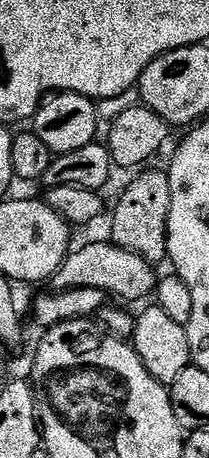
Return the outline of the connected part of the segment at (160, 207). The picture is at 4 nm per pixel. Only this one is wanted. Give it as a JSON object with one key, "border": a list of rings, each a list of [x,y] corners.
{"border":[[[144,169],[139,172],[140,175],[124,192],[120,195],[120,200],[116,203],[116,212],[112,215],[112,235],[110,235],[111,242],[115,243],[116,246],[129,251],[130,253],[138,256],[138,258],[143,259],[145,263],[151,265],[158,265],[158,263],[164,263],[168,258],[168,218],[170,217],[170,181],[168,180],[167,170],[160,169],[160,171],[148,171],[152,169]]]}

